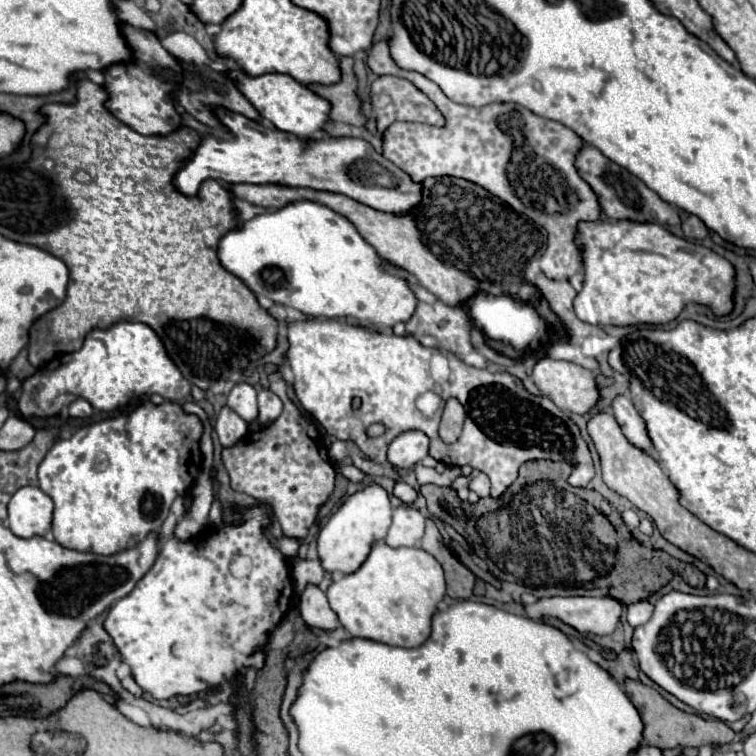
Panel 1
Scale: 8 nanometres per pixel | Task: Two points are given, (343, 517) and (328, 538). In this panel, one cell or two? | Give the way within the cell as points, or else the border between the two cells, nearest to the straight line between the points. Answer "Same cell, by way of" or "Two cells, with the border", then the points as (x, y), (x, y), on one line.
Same cell, by way of (337, 528)

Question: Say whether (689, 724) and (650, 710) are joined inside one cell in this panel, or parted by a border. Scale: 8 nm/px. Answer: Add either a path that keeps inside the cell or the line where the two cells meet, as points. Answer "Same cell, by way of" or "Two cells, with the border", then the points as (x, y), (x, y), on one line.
Same cell, by way of (670, 715)

